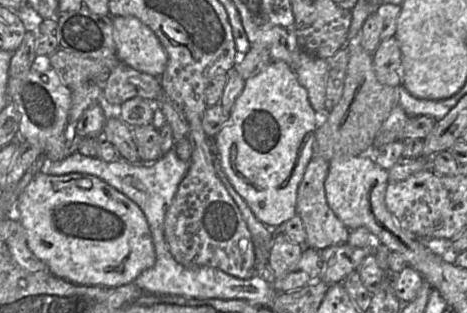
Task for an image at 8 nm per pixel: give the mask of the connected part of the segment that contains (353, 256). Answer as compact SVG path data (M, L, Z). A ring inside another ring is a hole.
M348 243L332 245L318 251L322 259L320 279L328 284L343 283L352 271L358 269L366 255L375 255L375 250L369 251Z

